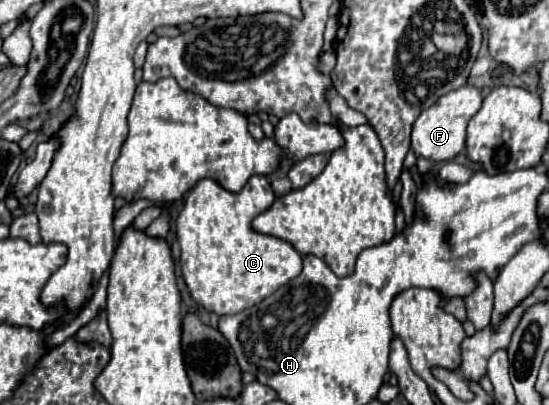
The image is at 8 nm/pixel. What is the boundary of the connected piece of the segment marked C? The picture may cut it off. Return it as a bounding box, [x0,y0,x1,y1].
[176,175,302,315]

